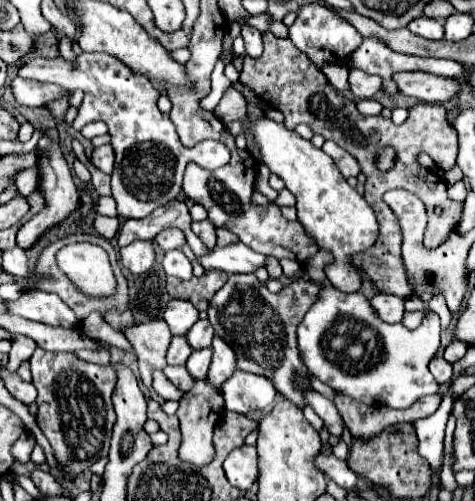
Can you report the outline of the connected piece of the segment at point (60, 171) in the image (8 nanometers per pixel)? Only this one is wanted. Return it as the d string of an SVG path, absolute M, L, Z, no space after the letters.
M42 130L42 138L38 140L38 146L36 146L36 148L40 150L40 154L38 154L38 164L36 164L36 168L38 168L38 188L36 188L36 190L44 196L44 208L42 208L36 216L32 216L26 224L20 226L18 238L16 238L20 248L30 248L30 246L38 240L38 236L40 236L44 230L48 230L50 226L62 222L62 220L64 220L72 210L76 210L76 206L78 206L76 184L74 184L74 178L72 178L72 174L70 174L70 168L68 168L64 156L62 156L60 144L58 144L56 140L52 140L46 130Z

